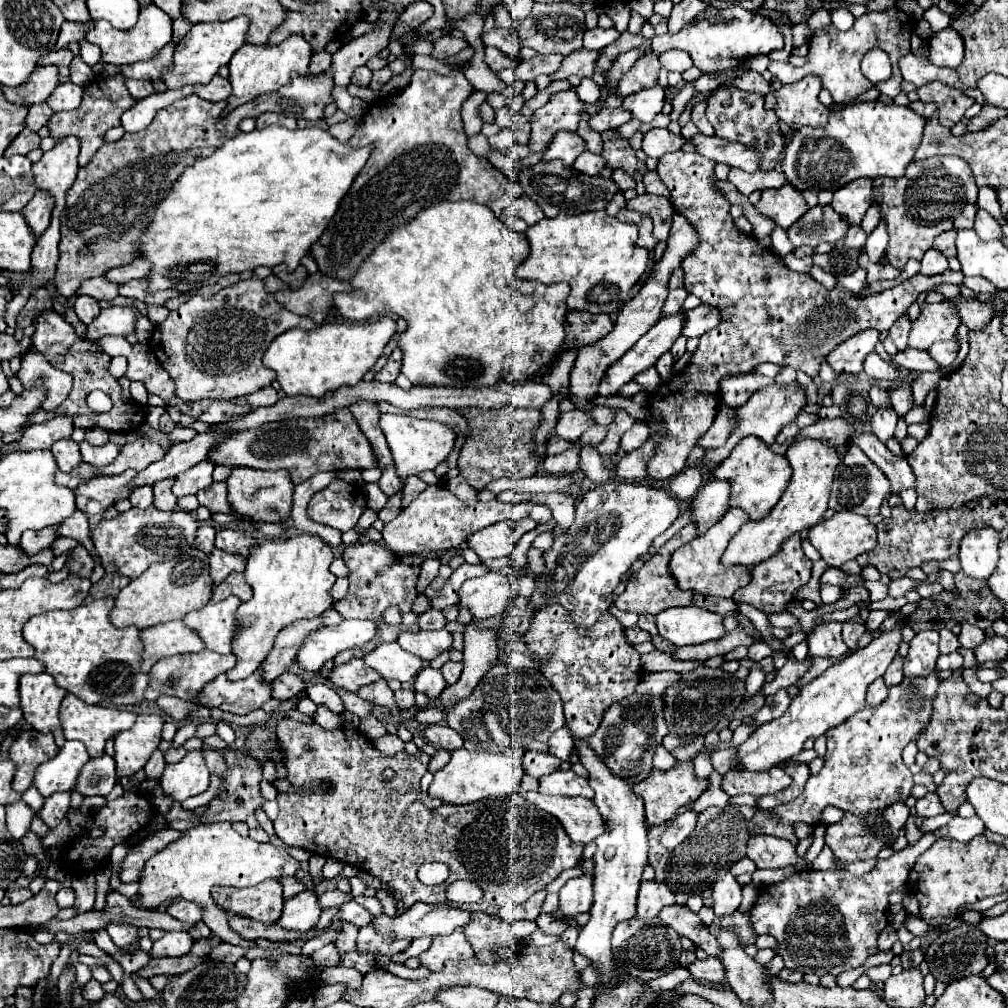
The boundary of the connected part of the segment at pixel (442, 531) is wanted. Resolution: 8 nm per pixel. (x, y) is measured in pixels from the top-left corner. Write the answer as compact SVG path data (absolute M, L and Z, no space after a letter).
M427 486L415 500L409 502L407 508L401 510L401 514L385 524L383 528L383 540L389 550L393 550L397 556L411 556L411 554L425 554L425 552L441 552L449 548L457 548L461 542L465 542L473 532L497 524L501 520L517 520L517 518L533 518L537 524L545 524L551 520L551 510L543 504L535 502L521 502L521 504L507 504L501 500L491 502L473 502L465 504L455 494L449 494L445 486Z

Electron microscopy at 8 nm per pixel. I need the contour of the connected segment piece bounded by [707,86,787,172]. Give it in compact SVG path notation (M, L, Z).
M731 86L717 88L711 94L713 98L709 98L707 102L707 120L715 128L715 136L725 138L725 140L735 140L735 142L741 142L743 146L749 146L751 150L757 150L761 154L761 170L765 172L775 170L787 144L779 130L777 114L765 108L765 96L749 94L743 90L733 90Z

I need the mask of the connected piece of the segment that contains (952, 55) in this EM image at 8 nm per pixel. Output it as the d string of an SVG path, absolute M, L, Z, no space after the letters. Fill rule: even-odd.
M949 26L931 36L929 60L935 66L957 68L963 62L963 50L965 50L965 44L963 44L961 34L957 34L957 30Z

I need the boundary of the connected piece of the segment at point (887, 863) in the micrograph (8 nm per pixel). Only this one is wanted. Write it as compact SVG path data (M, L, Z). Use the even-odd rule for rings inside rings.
M955 816L947 826L935 830L935 834L923 834L917 844L895 852L889 860L877 860L877 866L857 878L847 870L817 871L803 870L775 884L775 890L761 890L761 900L765 904L765 916L751 918L757 934L769 934L779 942L779 954L789 970L799 970L803 974L841 974L861 966L867 956L877 954L877 936L887 926L887 896L893 888L907 882L909 870L915 866L919 854L923 854L937 838L953 838L967 842L973 836L985 834L985 824L981 818L961 818Z

